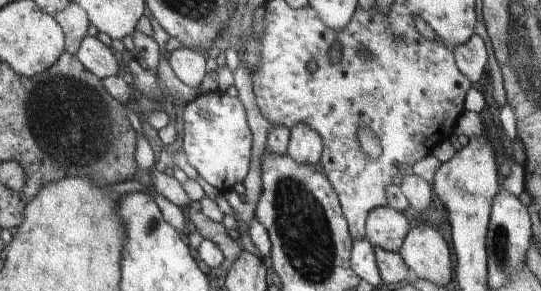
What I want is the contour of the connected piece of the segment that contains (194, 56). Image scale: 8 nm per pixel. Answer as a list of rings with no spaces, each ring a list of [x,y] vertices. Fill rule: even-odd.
[[[187,48],[172,51],[169,59],[175,75],[192,88],[199,88],[203,77],[208,73],[205,68],[207,56]]]

